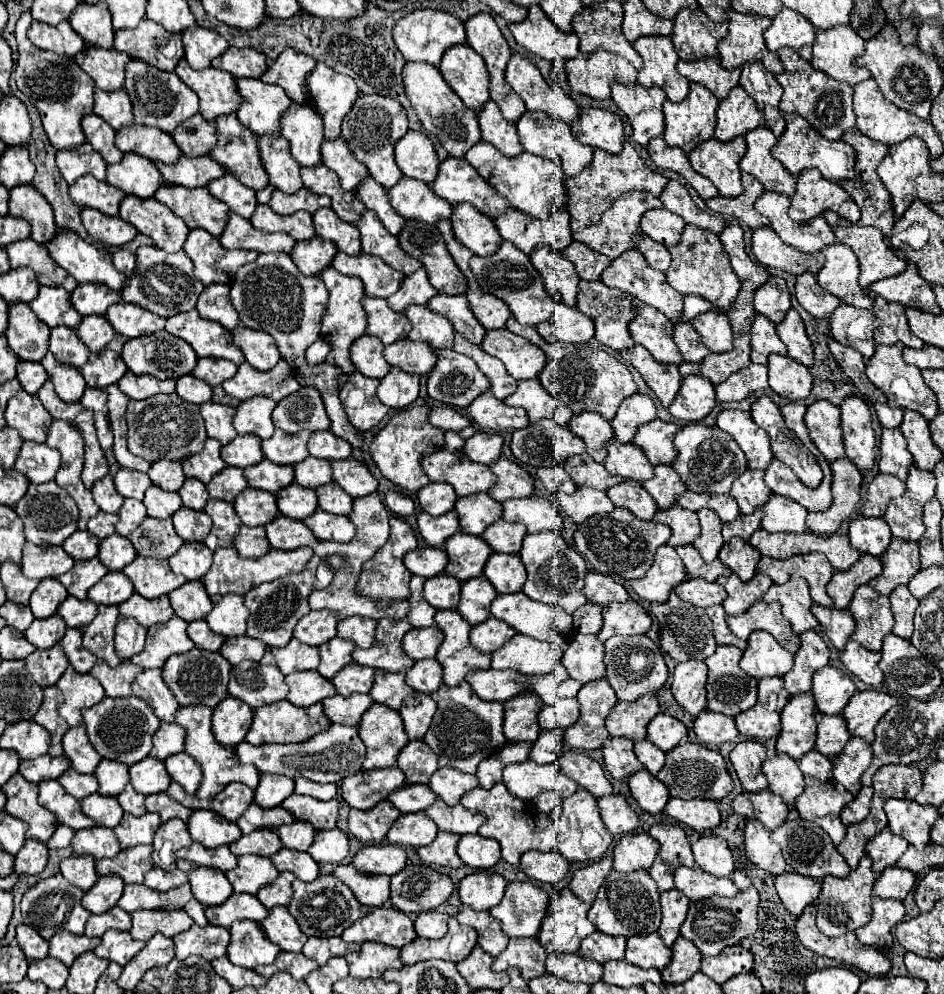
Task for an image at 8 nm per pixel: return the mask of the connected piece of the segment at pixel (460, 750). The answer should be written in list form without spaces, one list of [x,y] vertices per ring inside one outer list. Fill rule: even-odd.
[[[462,683],[458,687],[442,685],[432,695],[432,699],[438,703],[438,711],[428,733],[424,735],[424,741],[438,755],[440,767],[454,767],[464,773],[476,773],[480,761],[492,757],[502,745],[506,745],[506,737],[502,733],[502,703],[478,699],[468,683]]]

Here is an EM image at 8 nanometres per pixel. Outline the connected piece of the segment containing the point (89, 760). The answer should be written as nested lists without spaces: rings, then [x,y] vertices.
[[[84,725],[70,727],[62,739],[62,745],[64,745],[64,755],[70,759],[72,769],[80,773],[94,773],[94,769],[102,761],[102,757],[98,757],[96,749],[90,745]]]

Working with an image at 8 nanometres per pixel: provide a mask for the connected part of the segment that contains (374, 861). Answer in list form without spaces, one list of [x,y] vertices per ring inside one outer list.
[[[366,845],[354,855],[352,865],[360,873],[396,875],[406,865],[406,851],[400,845]]]

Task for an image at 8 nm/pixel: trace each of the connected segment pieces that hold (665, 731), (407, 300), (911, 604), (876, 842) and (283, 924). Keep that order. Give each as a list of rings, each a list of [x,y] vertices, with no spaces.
[[[658,713],[648,725],[648,739],[662,751],[674,749],[682,741],[682,737],[686,737],[686,733],[688,729],[682,721],[664,713]]]
[[[418,269],[416,273],[402,279],[400,289],[388,297],[388,305],[402,313],[406,305],[426,305],[430,297],[436,295],[436,289],[430,285],[426,277],[426,269]]]
[[[900,585],[898,589],[894,589],[890,593],[890,603],[892,603],[894,621],[896,621],[892,633],[902,639],[910,639],[912,619],[914,619],[914,611],[918,607],[918,599],[912,597],[912,593],[908,591],[906,585]]]
[[[888,827],[882,829],[876,837],[872,837],[870,843],[866,845],[866,853],[874,861],[872,869],[876,875],[880,875],[886,867],[896,865],[896,861],[902,857],[906,849],[908,849],[908,843],[902,837],[890,833]]]
[[[272,907],[268,917],[260,925],[266,931],[268,939],[272,943],[276,943],[282,951],[298,953],[298,951],[302,951],[302,947],[304,947],[304,943],[308,939],[298,929],[298,923],[294,921],[294,917],[290,917],[286,907]]]

